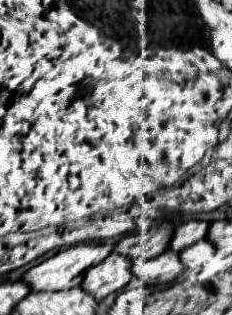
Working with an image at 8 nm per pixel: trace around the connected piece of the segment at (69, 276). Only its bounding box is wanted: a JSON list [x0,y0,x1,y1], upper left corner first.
[21,244,111,292]

